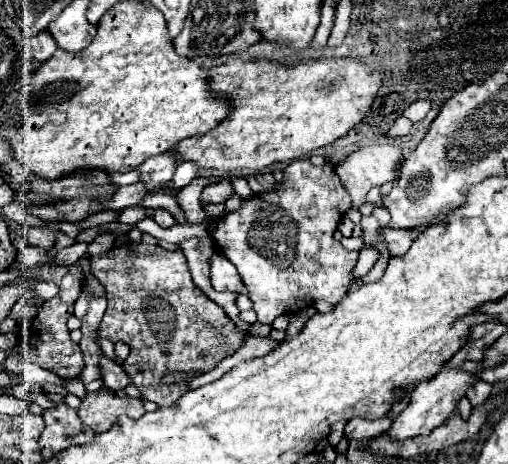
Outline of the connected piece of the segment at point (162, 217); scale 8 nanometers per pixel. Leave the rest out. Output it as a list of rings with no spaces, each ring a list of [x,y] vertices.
[[[156,208],[152,218],[156,220],[156,224],[158,224],[160,228],[170,228],[170,226],[174,226],[174,224],[176,224],[174,216],[172,216],[168,210],[164,210],[164,208]]]

